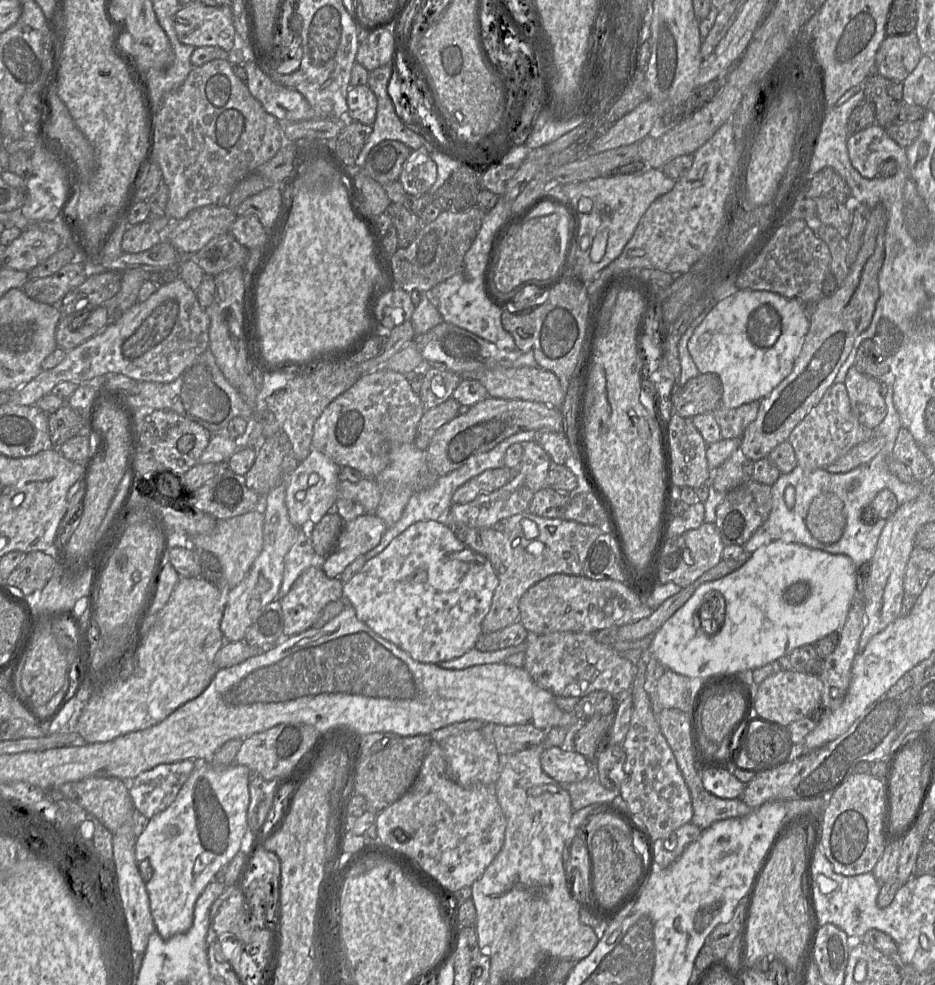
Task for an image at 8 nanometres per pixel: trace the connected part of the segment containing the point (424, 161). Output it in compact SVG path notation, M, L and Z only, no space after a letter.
M425 149L412 151L405 161L399 182L410 196L429 192L437 179L437 165Z

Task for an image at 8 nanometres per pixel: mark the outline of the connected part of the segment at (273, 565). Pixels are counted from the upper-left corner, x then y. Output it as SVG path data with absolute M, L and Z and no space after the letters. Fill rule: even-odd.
M284 484L276 486L261 499L265 502L263 547L246 577L226 593L220 630L227 642L243 641L246 632L260 612L268 604L278 599L283 580L285 557L295 543L300 531L289 520L285 505Z

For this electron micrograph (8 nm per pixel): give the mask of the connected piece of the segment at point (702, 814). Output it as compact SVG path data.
M709 791L699 793L692 798L693 817L691 823L702 830L709 828L714 823L729 819L744 817L753 809L740 799L719 798Z

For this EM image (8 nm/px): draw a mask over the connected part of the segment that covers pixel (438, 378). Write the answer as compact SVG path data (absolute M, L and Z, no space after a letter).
M431 367L424 376L420 399L426 410L432 409L452 395L461 381L453 372Z

